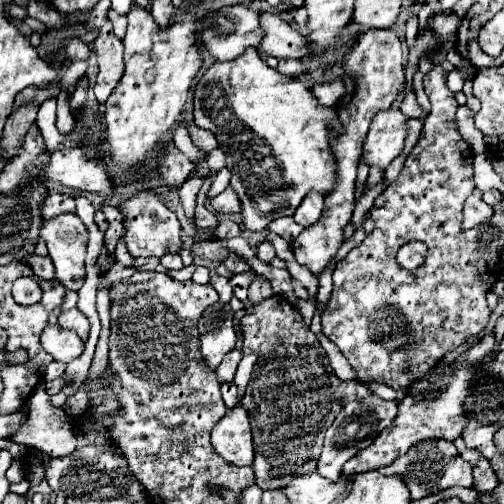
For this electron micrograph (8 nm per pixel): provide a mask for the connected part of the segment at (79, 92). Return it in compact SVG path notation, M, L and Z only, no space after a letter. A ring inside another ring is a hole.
M82 78L82 80L78 82L76 92L70 96L70 108L72 108L72 110L86 104L86 90L88 90L88 78Z

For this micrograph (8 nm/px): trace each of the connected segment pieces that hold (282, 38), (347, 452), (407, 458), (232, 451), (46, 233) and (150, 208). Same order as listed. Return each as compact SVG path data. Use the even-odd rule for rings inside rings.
M262 14L262 26L264 26L264 42L258 46L258 52L266 52L274 58L306 58L316 56L314 50L310 50L308 40L296 32L288 22L284 22L276 14Z
M378 396L376 398L376 408L370 404L370 400L356 400L356 402L348 402L342 412L336 416L336 420L332 422L332 426L326 430L326 438L324 438L324 448L318 460L318 474L320 476L328 476L328 480L336 482L340 478L340 470L344 466L344 462L348 462L358 450L370 446L374 442L374 438L392 424L392 420L396 418L398 412L398 404L396 402L386 402Z
M430 438L430 440L422 440L422 442L416 442L404 456L396 458L392 464L384 466L384 470L378 470L380 474L384 476L402 476L402 480L406 482L408 490L410 490L410 500L420 500L420 498L426 498L430 494L436 494L436 492L442 492L446 488L452 488L446 484L446 474L448 470L454 470L454 476L458 480L454 480L454 484L458 486L464 486L464 488L472 488L472 466L458 454L456 446L448 440L440 440L440 438Z
M238 404L212 430L214 450L234 466L252 466L254 446L248 412Z
M64 214L60 218L54 220L44 220L40 236L46 240L48 244L48 252L50 258L56 266L56 280L66 286L68 290L78 292L84 284L86 272L84 272L84 258L86 258L86 242L88 242L88 232L86 226L82 224L82 220L76 214Z
M140 192L134 198L126 200L122 206L122 216L124 216L124 242L134 258L138 256L156 256L162 258L164 254L178 254L182 248L182 238L180 238L180 222L172 210L164 206L158 194L152 192Z

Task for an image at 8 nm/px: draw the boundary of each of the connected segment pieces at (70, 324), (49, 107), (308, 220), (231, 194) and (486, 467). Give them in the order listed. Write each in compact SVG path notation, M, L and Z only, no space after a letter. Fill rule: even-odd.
M70 308L66 312L60 314L58 318L58 324L62 328L68 328L68 330L74 330L84 342L88 340L88 332L90 332L90 322L88 318L78 310L78 308Z
M48 98L46 102L42 102L36 124L46 140L48 152L54 152L60 146L60 142L64 142L64 138L66 138L66 136L60 136L60 132L56 128L56 98Z
M308 194L308 198L304 198L304 204L300 204L300 210L296 210L294 220L304 226L310 228L314 226L324 210L324 198L320 194Z
M226 188L216 198L212 198L210 204L218 214L238 214L242 210L240 200L238 200L238 196L236 196L236 192L232 188Z
M480 458L480 462L474 466L474 488L490 492L496 486L498 486L496 472L492 470L492 466L490 466L490 462L486 458Z

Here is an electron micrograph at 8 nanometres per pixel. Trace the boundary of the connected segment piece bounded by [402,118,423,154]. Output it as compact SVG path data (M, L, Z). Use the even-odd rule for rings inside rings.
M410 118L406 125L408 126L408 137L405 140L402 152L409 154L420 138L423 123L420 119Z

